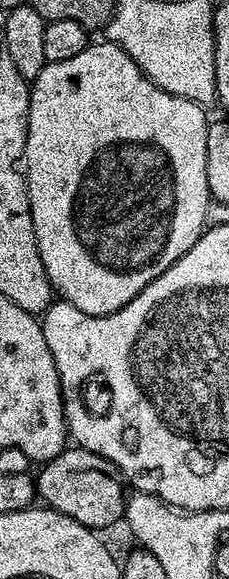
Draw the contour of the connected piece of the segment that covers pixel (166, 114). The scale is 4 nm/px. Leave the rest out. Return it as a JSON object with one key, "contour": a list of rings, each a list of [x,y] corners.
{"contour":[[[106,39],[100,40],[100,45],[88,44],[81,55],[73,55],[73,59],[64,59],[61,63],[47,63],[37,77],[30,82],[31,102],[29,103],[29,119],[27,120],[27,142],[23,152],[22,164],[25,166],[27,179],[27,194],[33,219],[33,231],[37,239],[37,251],[41,255],[41,263],[45,263],[45,275],[49,275],[52,290],[62,300],[68,301],[77,311],[85,311],[85,315],[100,317],[115,313],[125,303],[145,291],[157,275],[161,275],[203,233],[206,221],[206,211],[213,202],[206,181],[206,133],[209,124],[208,110],[184,97],[173,95],[161,87],[157,87],[137,67],[137,63],[124,51],[120,45]]]}

